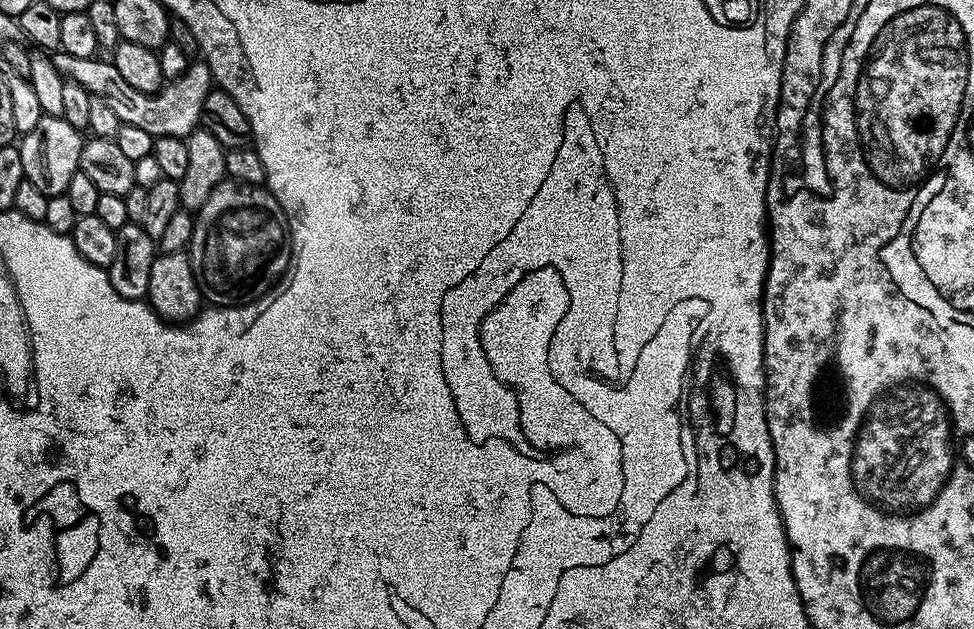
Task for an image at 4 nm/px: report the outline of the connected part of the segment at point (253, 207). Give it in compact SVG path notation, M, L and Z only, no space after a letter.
M225 178L218 186L214 186L214 190L210 190L210 198L206 198L195 217L196 225L190 245L192 273L200 283L203 299L209 305L230 308L233 304L253 304L281 283L294 259L292 238L286 214L267 187Z

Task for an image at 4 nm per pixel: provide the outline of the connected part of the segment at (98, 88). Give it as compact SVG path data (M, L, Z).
M57 51L51 59L54 67L64 78L106 101L113 108L121 124L138 126L153 138L157 136L187 138L193 131L199 129L202 117L205 115L204 103L207 94L214 88L212 71L203 62L189 63L188 68L178 79L165 83L160 91L144 93L130 86L121 74L116 72L114 64L107 59L104 61L100 60L101 58L74 58L61 51Z

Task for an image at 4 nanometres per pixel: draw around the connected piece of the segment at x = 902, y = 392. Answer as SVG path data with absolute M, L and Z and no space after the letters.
M905 382L881 396L868 409L852 450L852 478L856 487L873 504L896 514L911 514L932 503L951 476L953 463L954 433L944 400L933 388Z

